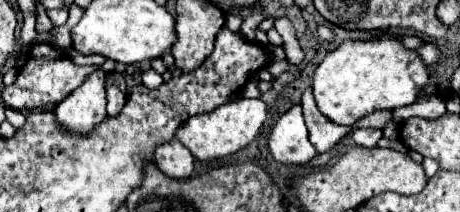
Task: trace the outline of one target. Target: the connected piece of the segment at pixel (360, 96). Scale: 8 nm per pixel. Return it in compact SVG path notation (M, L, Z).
M380 34L372 40L344 40L336 50L328 52L326 58L320 62L320 66L314 72L314 98L320 108L320 112L332 120L334 124L348 124L352 126L358 118L374 112L374 110L394 110L400 106L414 104L420 96L420 92L430 84L430 74L422 58L416 50L408 50L402 40L394 34Z

